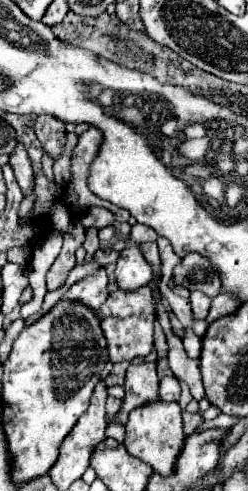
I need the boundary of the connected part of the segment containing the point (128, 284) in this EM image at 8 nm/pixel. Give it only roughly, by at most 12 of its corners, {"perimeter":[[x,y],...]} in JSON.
{"perimeter":[[128,245],[116,267],[122,291],[152,279],[152,267],[138,245]]}

